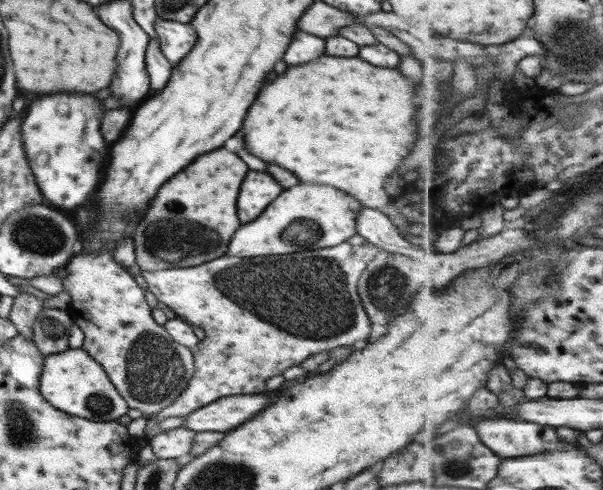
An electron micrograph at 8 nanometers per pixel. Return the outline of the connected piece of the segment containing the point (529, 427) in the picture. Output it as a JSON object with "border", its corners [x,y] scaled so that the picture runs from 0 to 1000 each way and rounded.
{"border":[[[833,851],[801,855],[789,871],[801,904],[831,933],[894,929],[932,914],[920,871]]]}

